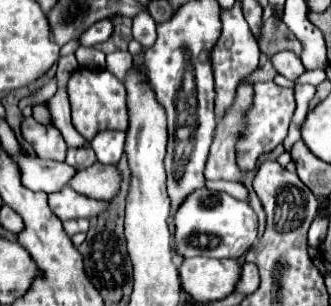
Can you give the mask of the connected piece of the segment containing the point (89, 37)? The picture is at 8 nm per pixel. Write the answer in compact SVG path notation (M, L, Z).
M109 18L95 22L93 26L89 26L81 38L79 38L79 46L95 46L101 44L103 40L107 40L113 34L113 22Z

